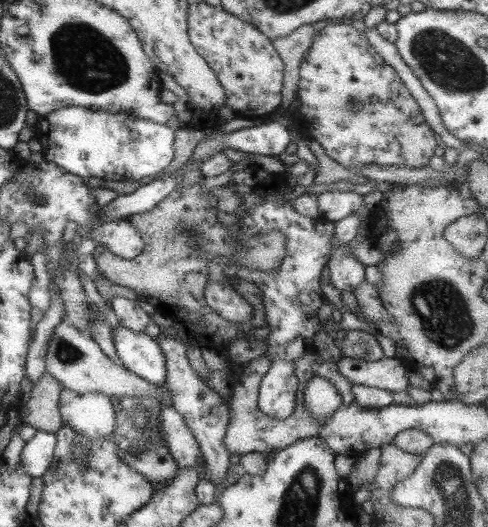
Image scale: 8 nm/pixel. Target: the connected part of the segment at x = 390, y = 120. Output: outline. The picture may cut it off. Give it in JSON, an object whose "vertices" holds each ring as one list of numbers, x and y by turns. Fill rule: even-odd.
{"vertices":[[329,24,316,31,299,67,296,98,300,106,289,118,299,137,302,140,313,138,331,161,347,170,349,167,359,169,367,165,423,168,435,153,437,145,433,132,396,71,375,53,363,32,349,25]]}

